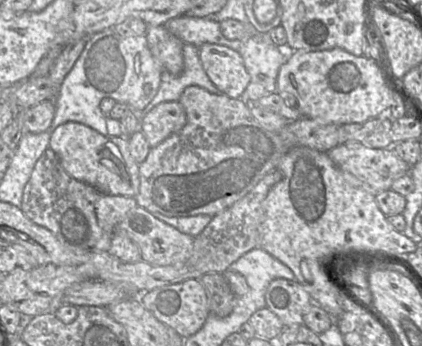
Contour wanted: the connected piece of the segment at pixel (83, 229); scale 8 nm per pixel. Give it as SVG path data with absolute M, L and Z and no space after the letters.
M48 148L38 159L24 187L21 210L34 223L51 231L76 254L108 252L117 225L137 206L133 197L112 196L71 177Z

